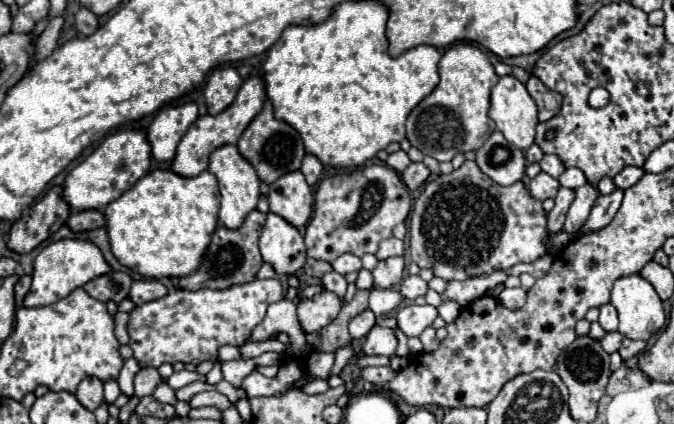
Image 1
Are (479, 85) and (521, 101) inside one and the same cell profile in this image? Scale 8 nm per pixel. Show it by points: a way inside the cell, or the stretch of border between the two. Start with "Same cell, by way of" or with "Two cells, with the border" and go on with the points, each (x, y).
Two cells, with the border (496, 131), (496, 124), (488, 115), (488, 111), (490, 108), (491, 90), (500, 78)

